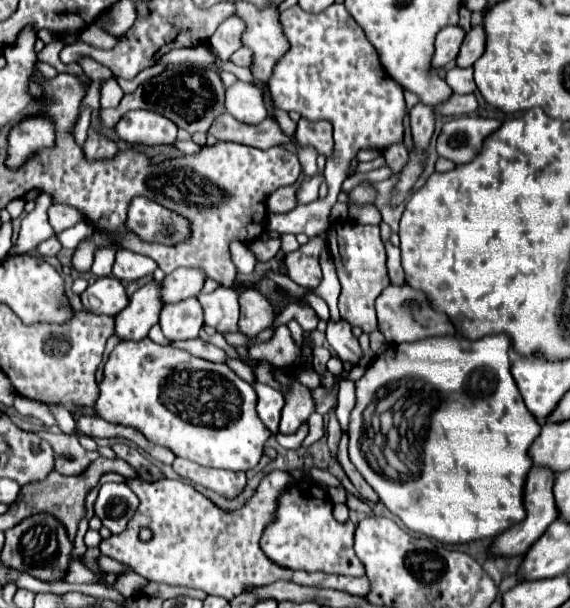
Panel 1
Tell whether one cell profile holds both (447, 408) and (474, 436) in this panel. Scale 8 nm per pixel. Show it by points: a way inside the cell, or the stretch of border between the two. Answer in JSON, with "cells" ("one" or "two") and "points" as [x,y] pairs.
{"cells":"one","points":[[464,422]]}

